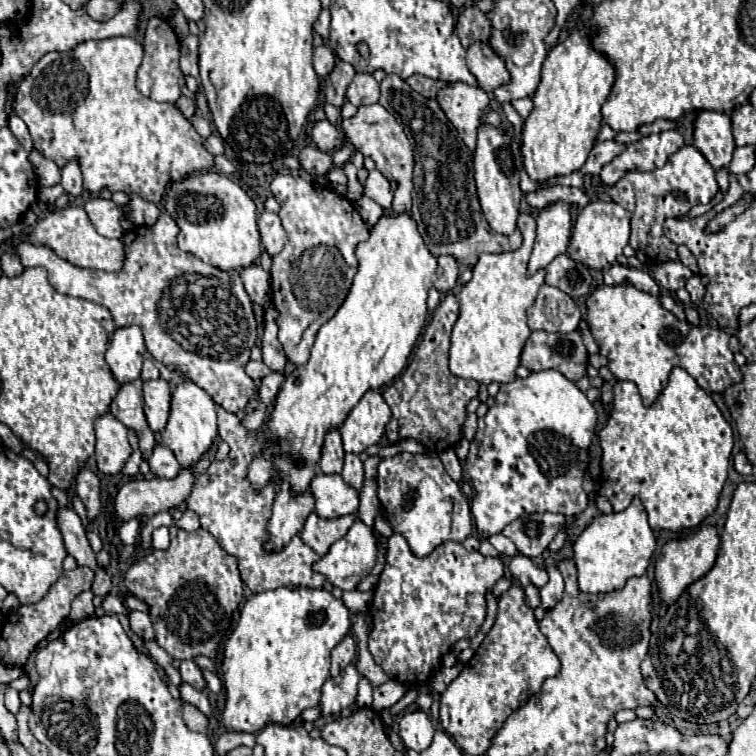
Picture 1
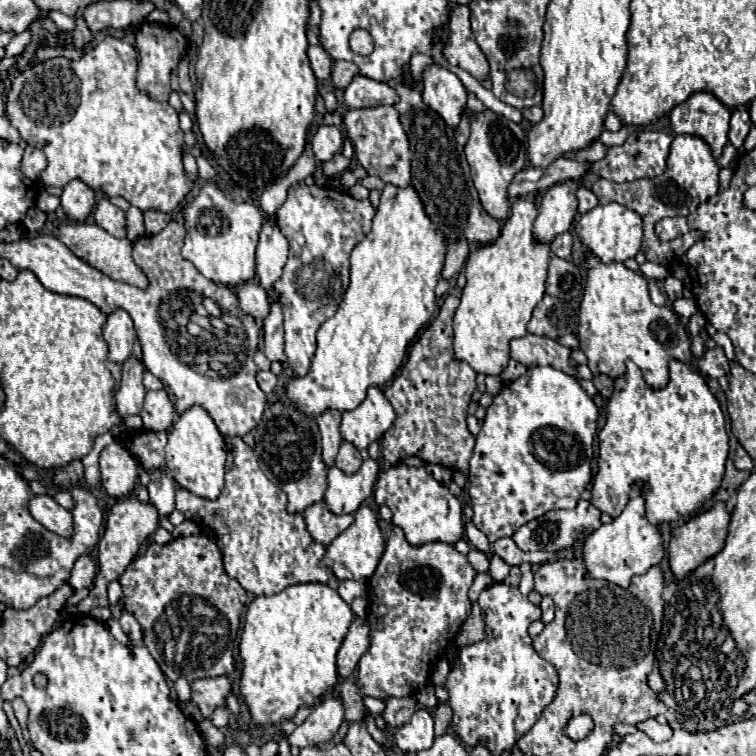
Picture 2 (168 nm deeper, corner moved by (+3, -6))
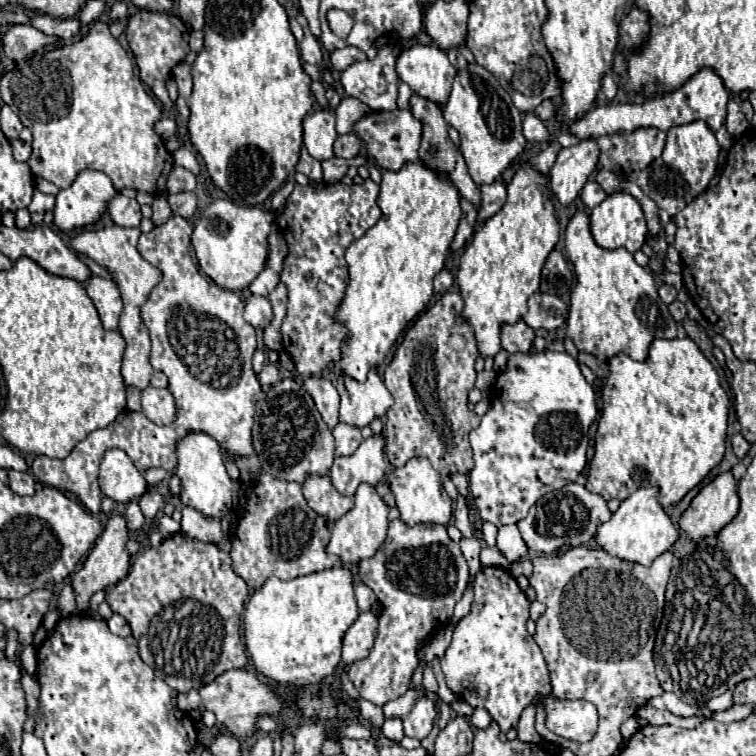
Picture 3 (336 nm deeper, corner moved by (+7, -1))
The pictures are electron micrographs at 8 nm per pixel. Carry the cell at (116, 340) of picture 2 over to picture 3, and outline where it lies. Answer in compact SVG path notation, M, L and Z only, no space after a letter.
M90 275L82 285L88 297L92 299L94 307L98 309L102 325L106 329L116 329L120 313L122 313L122 299L120 299L120 291L116 283L100 275Z

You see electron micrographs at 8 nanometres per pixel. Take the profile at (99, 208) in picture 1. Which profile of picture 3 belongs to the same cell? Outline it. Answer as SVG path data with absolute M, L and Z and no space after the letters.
M116 195L110 201L108 215L120 227L138 227L140 221L142 221L142 213L140 213L138 201L130 199L130 197L124 197L124 195Z

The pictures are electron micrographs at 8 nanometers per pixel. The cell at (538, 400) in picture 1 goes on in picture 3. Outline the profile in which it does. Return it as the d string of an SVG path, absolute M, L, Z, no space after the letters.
M540 351L540 353L512 353L508 357L508 365L506 369L498 375L492 391L490 391L490 411L482 417L480 425L470 433L470 445L474 451L474 469L470 471L470 493L474 499L474 505L478 507L478 513L484 521L492 521L496 527L508 525L508 523L518 523L520 517L528 515L528 509L546 493L562 489L564 485L576 481L576 477L582 473L582 469L586 467L586 447L588 447L588 427L590 423L596 419L598 409L596 409L596 397L594 397L594 389L590 387L590 383L584 379L578 361L568 355L566 351L558 353L558 351Z

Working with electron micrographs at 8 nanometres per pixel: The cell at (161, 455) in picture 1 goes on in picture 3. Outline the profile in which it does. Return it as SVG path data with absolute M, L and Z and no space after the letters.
M150 489L150 491L146 491L146 493L138 499L138 505L140 505L144 517L154 519L156 513L158 513L158 509L162 507L162 495L156 493L154 489Z

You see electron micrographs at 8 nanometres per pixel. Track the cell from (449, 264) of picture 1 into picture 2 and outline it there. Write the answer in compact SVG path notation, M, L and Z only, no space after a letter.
M464 240L448 246L446 260L444 260L444 268L442 268L442 278L444 280L452 280L462 270L462 266L466 264L468 252L470 252L470 246Z

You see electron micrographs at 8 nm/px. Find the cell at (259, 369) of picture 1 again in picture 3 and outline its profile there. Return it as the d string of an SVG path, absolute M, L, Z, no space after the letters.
M268 363L268 365L262 369L262 373L258 375L258 379L260 379L262 385L274 385L274 383L278 383L278 381L280 381L278 367L272 365L272 363Z

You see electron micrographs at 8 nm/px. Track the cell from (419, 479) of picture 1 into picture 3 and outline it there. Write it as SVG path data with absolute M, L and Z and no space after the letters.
M414 457L404 467L392 469L386 475L386 479L396 497L396 507L400 509L400 519L406 525L416 525L416 523L424 523L424 521L448 525L452 521L452 499L444 491L440 475L434 471L434 467L430 465L430 461L426 457Z

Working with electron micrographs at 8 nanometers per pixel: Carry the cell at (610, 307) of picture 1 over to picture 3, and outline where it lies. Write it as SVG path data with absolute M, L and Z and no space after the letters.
M578 211L570 219L564 233L564 247L576 273L566 335L578 351L592 353L600 361L608 361L616 353L628 353L632 359L644 361L654 335L662 335L664 339L676 337L676 321L668 313L668 305L658 297L654 273L640 267L624 247L614 251L602 249L592 237L588 213Z

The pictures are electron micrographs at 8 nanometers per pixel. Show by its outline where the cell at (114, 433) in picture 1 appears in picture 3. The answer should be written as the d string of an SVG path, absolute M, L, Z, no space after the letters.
M110 449L104 455L100 463L98 483L102 493L114 499L116 503L136 501L150 489L150 485L146 483L142 473L138 473L132 459L120 449Z

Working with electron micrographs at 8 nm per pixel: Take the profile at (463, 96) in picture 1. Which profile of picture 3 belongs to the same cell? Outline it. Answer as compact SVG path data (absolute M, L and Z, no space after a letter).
M416 43L398 55L396 73L414 93L428 97L430 101L444 103L452 89L456 69L440 47Z

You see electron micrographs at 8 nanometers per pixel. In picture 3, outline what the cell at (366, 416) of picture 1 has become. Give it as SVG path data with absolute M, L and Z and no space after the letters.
M374 367L362 383L346 373L338 373L334 385L340 393L340 421L344 423L356 427L370 425L374 417L384 417L392 405L392 395Z

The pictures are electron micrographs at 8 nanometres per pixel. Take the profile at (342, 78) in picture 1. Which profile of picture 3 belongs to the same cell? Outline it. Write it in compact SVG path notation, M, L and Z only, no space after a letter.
M344 47L344 49L336 49L332 55L330 55L330 63L334 69L338 71L344 71L346 67L350 67L352 63L356 61L364 61L366 59L366 53L358 47Z

